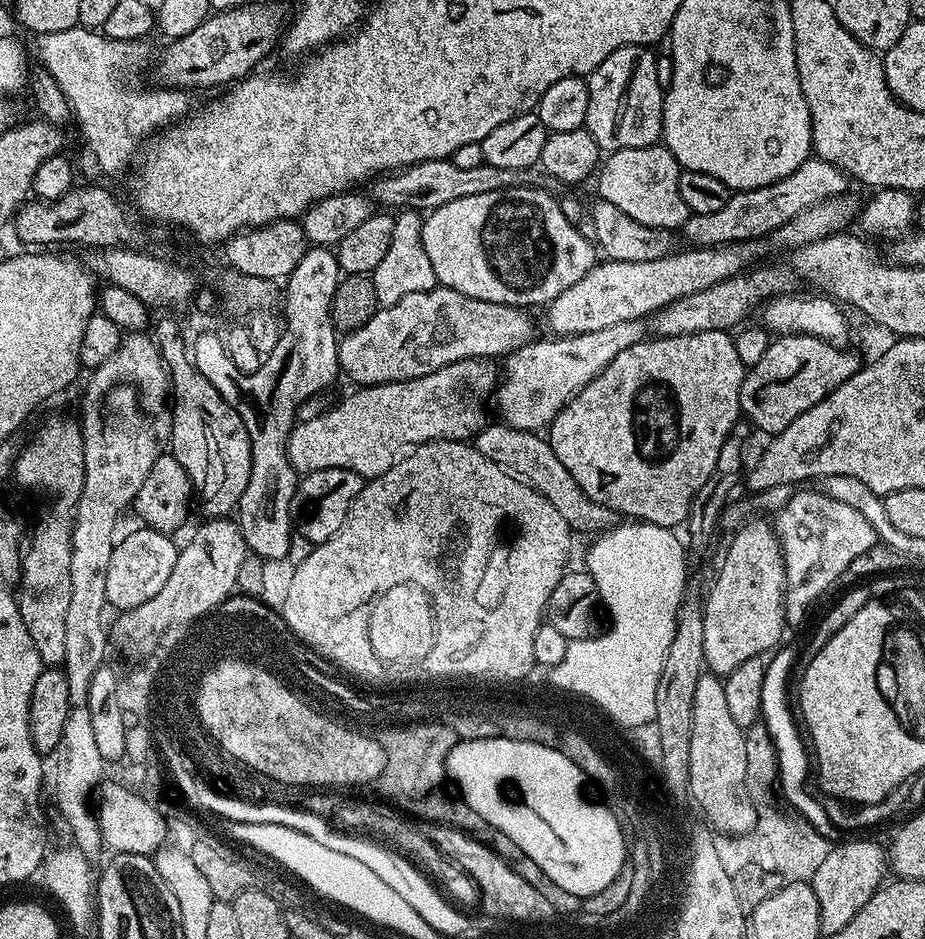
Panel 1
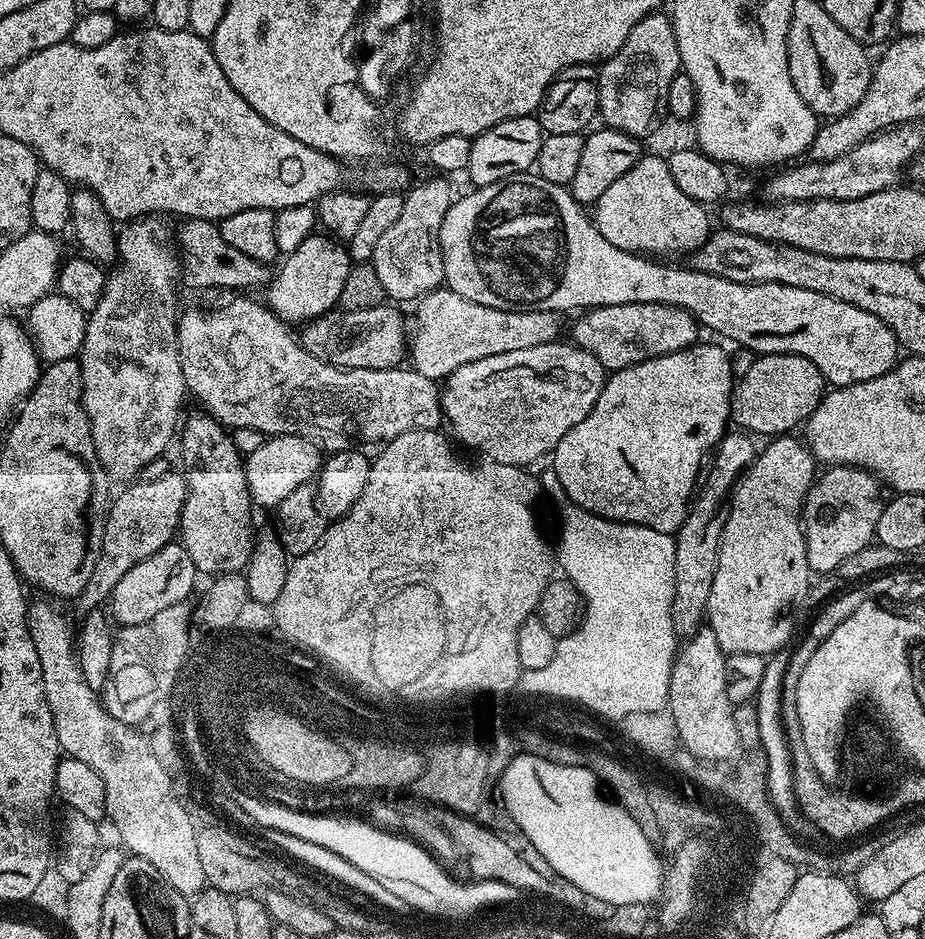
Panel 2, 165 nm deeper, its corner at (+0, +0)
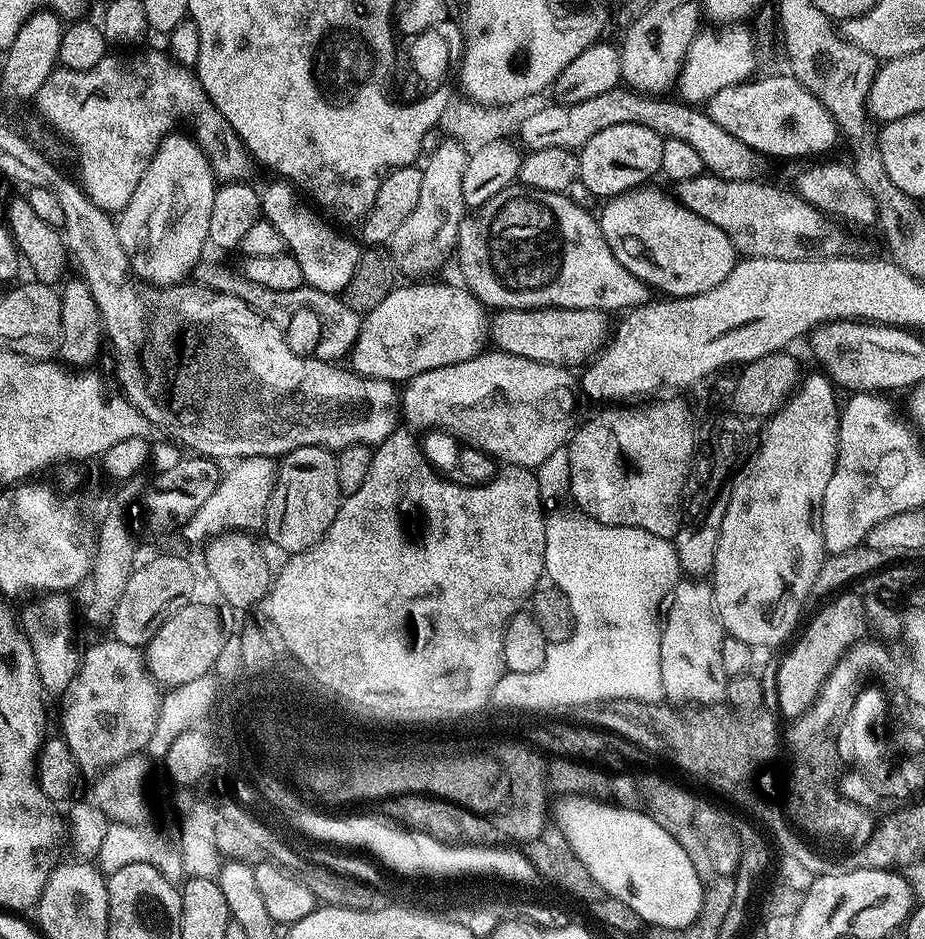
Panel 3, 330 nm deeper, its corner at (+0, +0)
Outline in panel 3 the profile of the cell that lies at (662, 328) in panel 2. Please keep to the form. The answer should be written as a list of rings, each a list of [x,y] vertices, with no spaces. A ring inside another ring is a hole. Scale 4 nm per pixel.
[[[509,308],[500,310],[490,320],[490,340],[501,352],[509,352],[534,362],[584,366],[600,352],[610,340],[607,311],[599,308]]]

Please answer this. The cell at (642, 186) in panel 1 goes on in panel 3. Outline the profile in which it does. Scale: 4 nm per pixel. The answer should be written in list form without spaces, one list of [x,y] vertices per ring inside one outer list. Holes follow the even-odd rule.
[[[641,186],[631,192],[624,192],[621,196],[613,196],[605,203],[608,204],[605,208],[603,205],[599,209],[600,229],[614,258],[618,258],[618,262],[622,262],[622,266],[626,266],[626,270],[630,270],[634,278],[647,284],[649,289],[656,291],[657,288],[660,294],[668,298],[697,296],[718,286],[718,282],[722,282],[722,278],[730,274],[738,259],[738,253],[730,238],[726,238],[726,234],[722,234],[722,230],[714,226],[714,222],[698,218],[698,214],[694,214],[686,205],[680,203],[675,195],[668,193],[667,196],[652,187]]]

